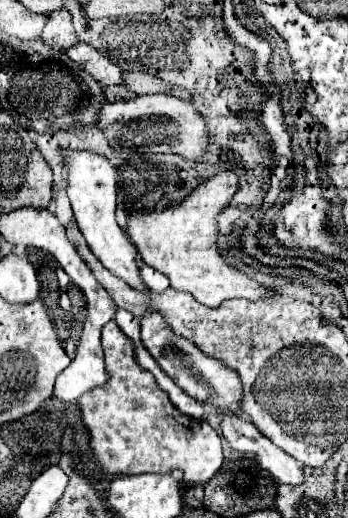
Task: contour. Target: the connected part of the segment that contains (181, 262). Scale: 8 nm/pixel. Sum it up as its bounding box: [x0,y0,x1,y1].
[128,170,272,306]

